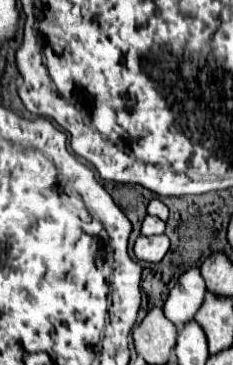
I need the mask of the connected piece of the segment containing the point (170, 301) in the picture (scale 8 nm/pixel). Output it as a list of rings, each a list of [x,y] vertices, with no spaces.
[[[199,267],[187,269],[179,277],[177,285],[171,289],[171,293],[163,305],[165,317],[169,321],[173,321],[177,327],[183,327],[187,321],[191,321],[195,317],[197,309],[203,303],[205,291],[207,291],[207,287],[205,287]]]

